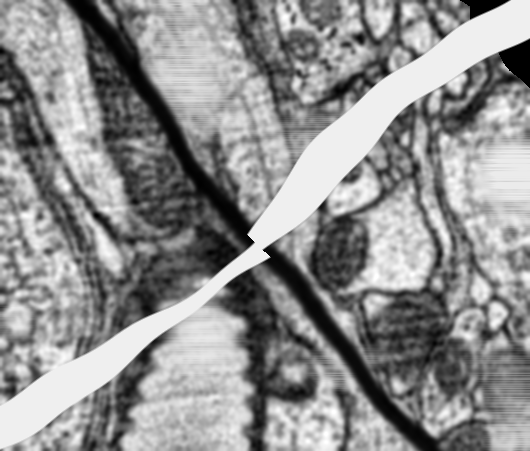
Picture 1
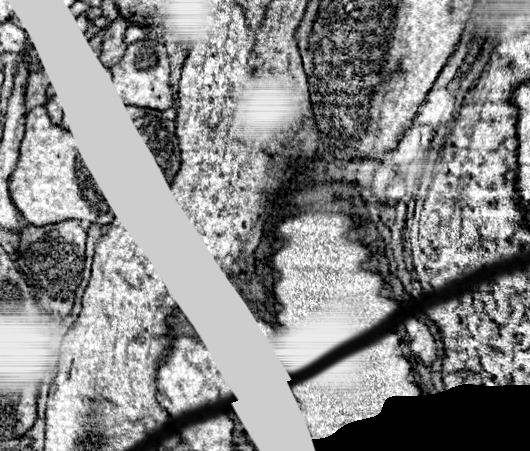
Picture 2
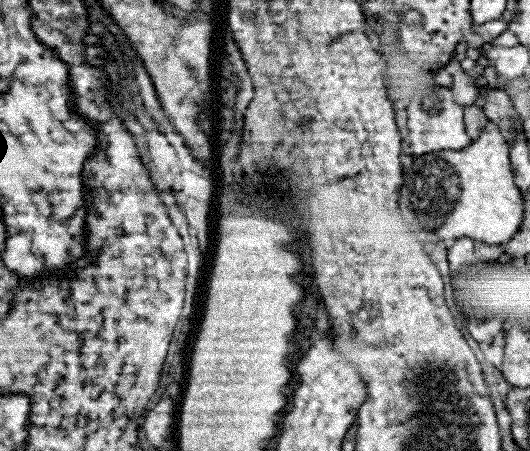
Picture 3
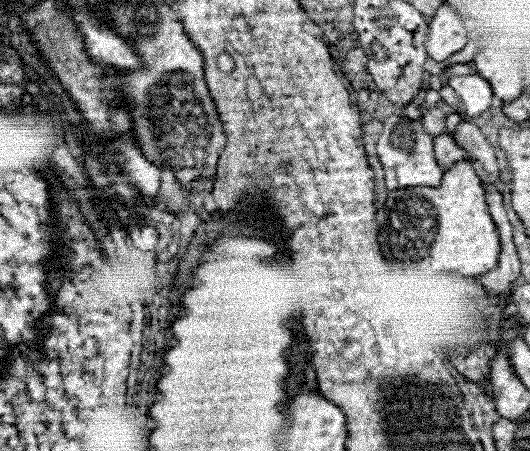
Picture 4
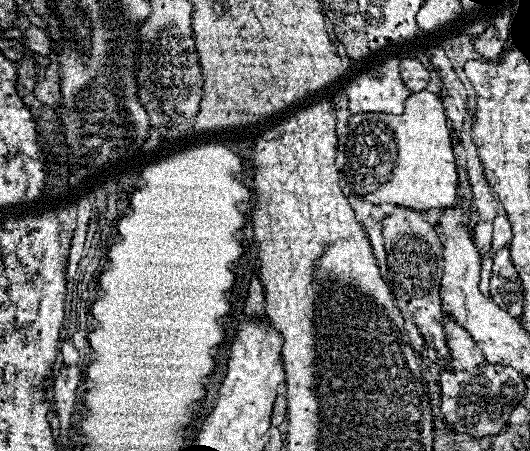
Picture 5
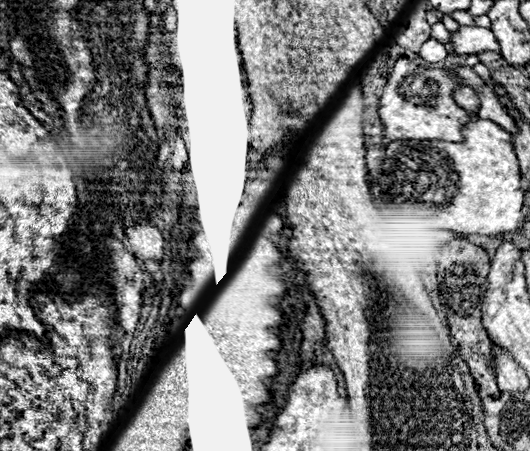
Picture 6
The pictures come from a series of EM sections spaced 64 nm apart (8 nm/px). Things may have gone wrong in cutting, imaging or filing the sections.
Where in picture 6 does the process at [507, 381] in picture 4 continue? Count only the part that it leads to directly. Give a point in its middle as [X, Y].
[512, 378]

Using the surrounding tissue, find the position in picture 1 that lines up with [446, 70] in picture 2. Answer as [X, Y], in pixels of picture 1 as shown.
[53, 154]

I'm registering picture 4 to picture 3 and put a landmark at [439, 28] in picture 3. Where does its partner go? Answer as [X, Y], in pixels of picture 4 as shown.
[405, 63]

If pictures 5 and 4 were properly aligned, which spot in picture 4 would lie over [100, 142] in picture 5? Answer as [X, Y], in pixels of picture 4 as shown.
[118, 202]

